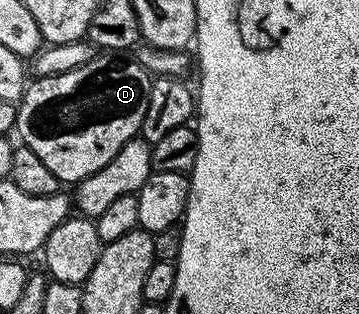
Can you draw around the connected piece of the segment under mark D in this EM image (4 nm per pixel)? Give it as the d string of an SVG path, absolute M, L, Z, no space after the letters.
M99 54L85 68L31 79L27 83L26 92L16 104L16 136L22 139L19 141L25 147L40 157L40 162L44 162L44 166L48 166L48 170L52 170L52 174L56 174L63 185L76 186L84 178L96 174L100 166L108 166L108 162L120 154L122 147L141 133L144 114L148 110L151 79L151 73L137 59L123 58L118 54Z

